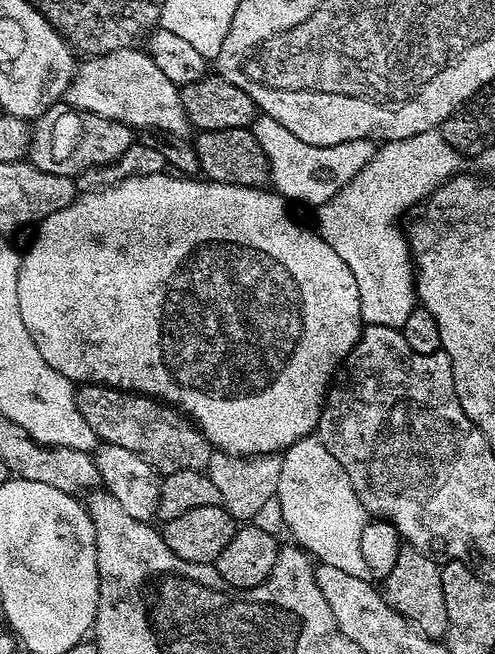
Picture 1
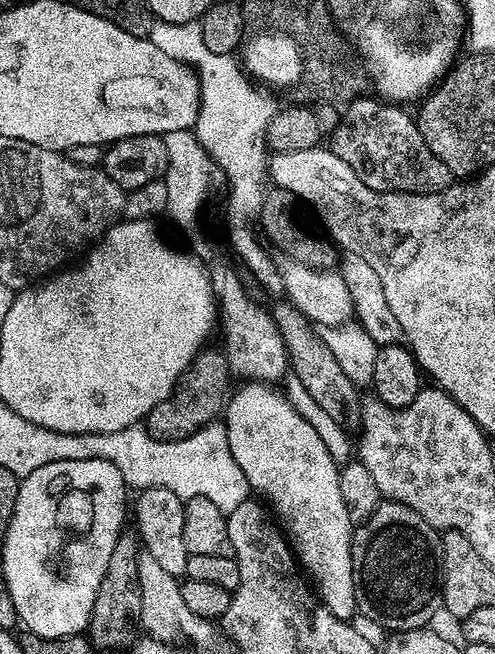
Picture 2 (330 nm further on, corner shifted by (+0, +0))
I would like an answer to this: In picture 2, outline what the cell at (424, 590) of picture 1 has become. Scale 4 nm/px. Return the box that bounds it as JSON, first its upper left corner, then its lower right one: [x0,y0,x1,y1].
[352,502,442,632]

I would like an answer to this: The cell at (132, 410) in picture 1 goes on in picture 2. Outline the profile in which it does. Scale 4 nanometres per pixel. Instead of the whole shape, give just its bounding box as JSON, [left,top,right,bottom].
[146,351,230,440]

